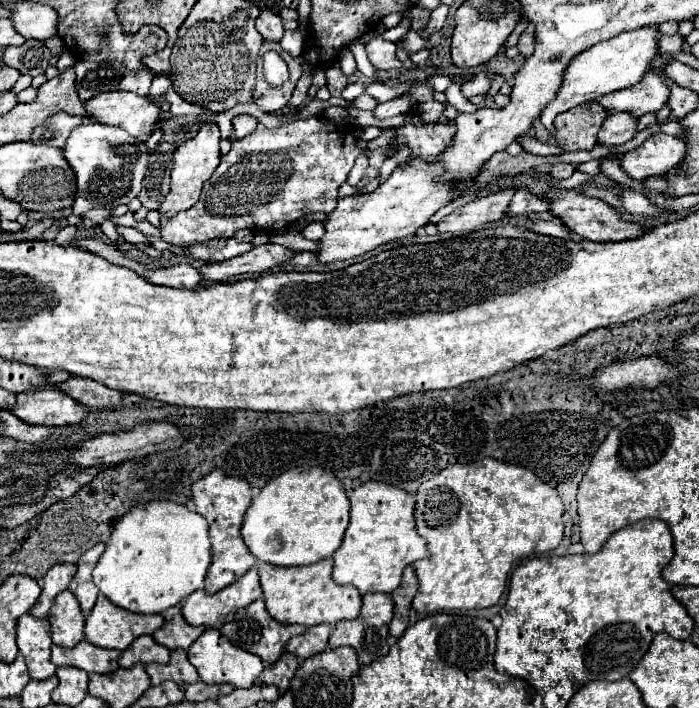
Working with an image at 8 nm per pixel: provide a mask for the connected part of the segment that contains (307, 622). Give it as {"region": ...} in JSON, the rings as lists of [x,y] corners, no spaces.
{"region":[[[332,558],[296,568],[272,566],[260,562],[258,572],[264,590],[266,610],[280,624],[302,624],[302,626],[316,626],[322,622],[336,624],[340,620],[352,620],[360,614],[362,596],[356,588],[338,586],[332,580]]]}

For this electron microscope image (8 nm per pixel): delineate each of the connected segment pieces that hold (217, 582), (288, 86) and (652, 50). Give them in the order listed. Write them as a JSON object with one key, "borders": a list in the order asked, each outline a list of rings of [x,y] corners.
{"borders":[[[[214,470],[208,476],[200,478],[192,484],[192,500],[196,504],[196,512],[204,516],[210,524],[210,540],[212,540],[212,566],[206,576],[206,592],[216,594],[224,586],[234,584],[238,578],[242,578],[254,564],[256,556],[248,550],[248,546],[242,540],[240,528],[244,514],[250,506],[250,484],[242,478],[226,476],[222,470]]],[[[280,54],[280,56],[286,60],[286,64],[290,68],[290,78],[282,86],[278,86],[278,88],[270,88],[264,80],[258,80],[256,88],[254,88],[254,102],[264,112],[278,112],[278,110],[282,110],[288,104],[298,78],[302,76],[302,70],[300,70],[302,56],[300,58],[290,58],[288,54]]],[[[648,26],[648,28],[636,28],[636,30],[628,30],[616,38],[610,38],[608,42],[600,42],[588,50],[584,50],[582,54],[578,54],[566,68],[564,74],[564,82],[560,92],[556,94],[556,98],[548,104],[548,108],[544,108],[540,122],[550,128],[554,118],[586,100],[596,100],[600,96],[606,96],[608,92],[616,92],[628,86],[638,84],[644,74],[650,70],[650,62],[658,56],[660,52],[660,30],[658,26]]]]}

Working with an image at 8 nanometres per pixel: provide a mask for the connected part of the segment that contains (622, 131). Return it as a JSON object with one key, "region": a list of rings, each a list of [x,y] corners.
{"region":[[[628,112],[612,114],[604,120],[604,124],[598,132],[598,144],[606,144],[606,146],[624,144],[634,138],[636,128],[638,128],[636,116],[628,116]]]}

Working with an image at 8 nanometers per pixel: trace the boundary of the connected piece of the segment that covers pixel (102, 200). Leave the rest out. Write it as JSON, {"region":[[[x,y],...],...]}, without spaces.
{"region":[[[80,124],[70,132],[70,138],[64,146],[64,156],[76,172],[78,192],[72,206],[76,216],[84,216],[92,208],[116,208],[138,198],[144,174],[150,166],[150,150],[144,142],[138,142],[134,136],[116,126],[106,124]]]}

